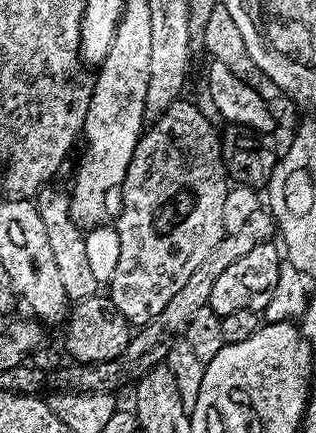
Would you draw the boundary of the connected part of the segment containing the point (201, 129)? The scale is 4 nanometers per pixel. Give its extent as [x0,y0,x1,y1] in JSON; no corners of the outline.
[107,99,227,327]

